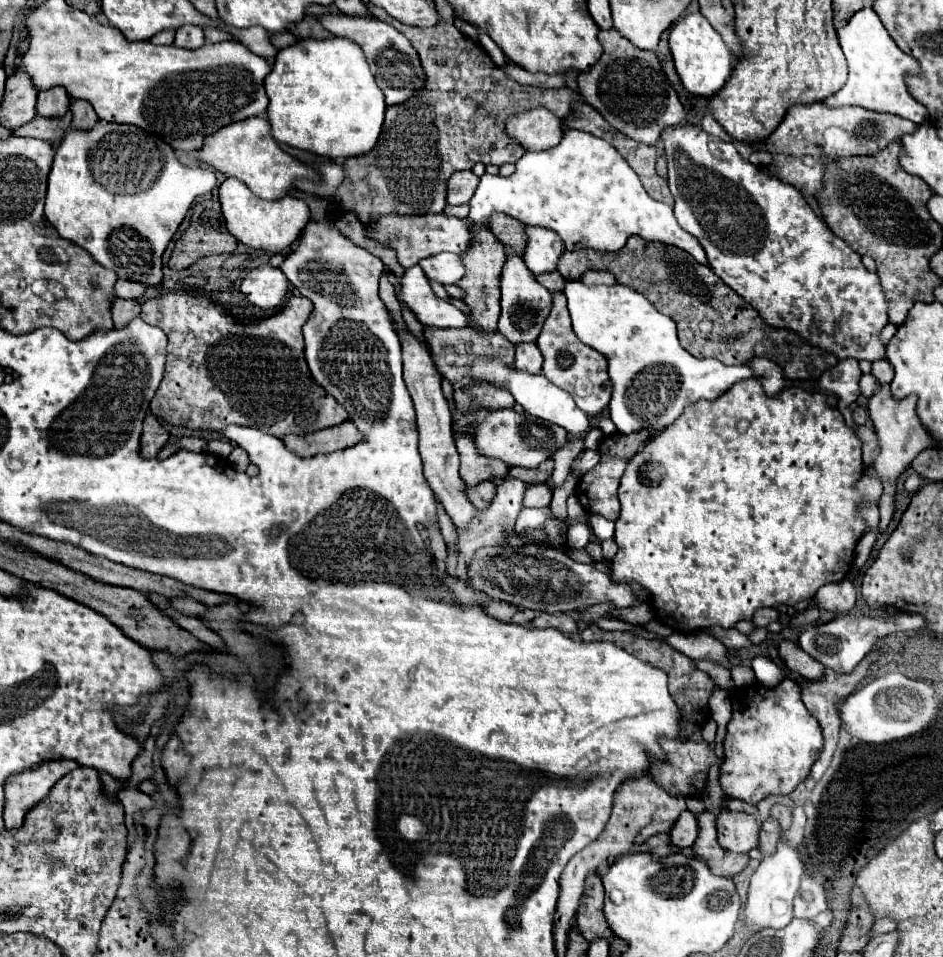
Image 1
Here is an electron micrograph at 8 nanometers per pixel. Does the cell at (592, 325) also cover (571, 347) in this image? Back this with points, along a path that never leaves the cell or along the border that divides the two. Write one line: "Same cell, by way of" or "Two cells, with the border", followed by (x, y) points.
Two cells, with the border (563, 292), (566, 294), (567, 297), (567, 306), (568, 311), (570, 312), (574, 333), (576, 333), (578, 339), (582, 341), (582, 343), (584, 343)

